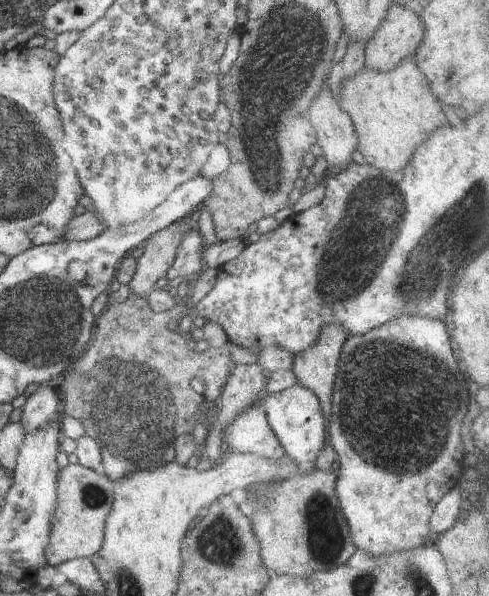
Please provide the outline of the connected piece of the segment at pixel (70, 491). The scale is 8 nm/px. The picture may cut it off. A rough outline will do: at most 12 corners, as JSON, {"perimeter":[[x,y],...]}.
{"perimeter":[[78,464],[57,474],[46,561],[102,548],[114,482]]}

